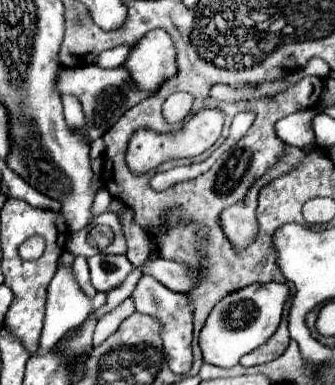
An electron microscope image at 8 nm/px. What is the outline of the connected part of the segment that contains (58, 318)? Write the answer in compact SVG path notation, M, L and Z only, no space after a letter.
M58 266L58 272L56 276L52 278L50 286L48 286L48 302L46 302L46 320L44 320L44 328L42 328L42 336L40 336L40 342L38 342L38 352L34 356L44 356L48 350L54 348L54 344L72 328L78 328L86 316L104 306L106 304L106 294L98 292L94 298L88 298L82 294L80 286L76 286L76 280L72 276L72 270L64 270L62 266Z

